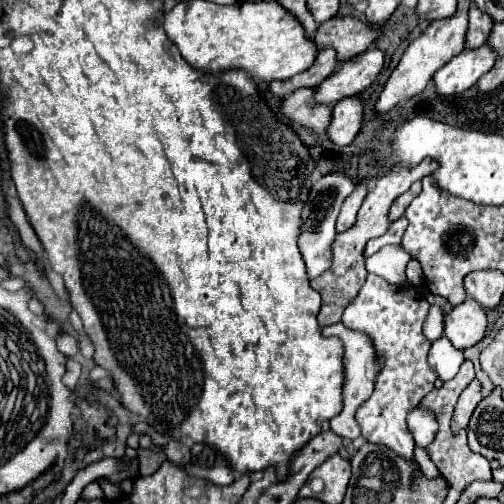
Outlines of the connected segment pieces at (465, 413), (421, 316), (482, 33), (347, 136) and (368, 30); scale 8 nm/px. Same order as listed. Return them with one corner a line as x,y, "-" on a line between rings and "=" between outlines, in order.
473,379
467,389
461,393
461,397
457,399
457,409
453,413
453,431
461,431
467,427
471,415
473,415
473,409
477,407
477,401
481,401
483,395
481,395
481,383
477,379
=
369,275
363,289
359,291
359,297
355,297
347,305
341,319
345,327
367,333
373,339
377,353
385,357
385,365
377,377
373,395
357,409
355,415
361,435
369,443
393,449
411,463
415,463
415,441
409,433
405,417
409,409
415,407
417,401
421,401
433,389
433,383
437,379
437,373
427,363
427,353
431,347
431,341
423,335
423,321
427,317
427,311
429,303
417,289
391,285
377,275
=
475,5
469,11
469,31
467,31
467,45
465,49
477,49
487,43
489,33
493,29
493,19
487,13
481,13
=
357,97
341,99
333,107
333,121
327,129
327,135
335,145
345,147
345,145
353,143
353,139
357,137
361,123
363,123
363,103
361,103
361,99
357,99
=
333,17
315,33
315,43
319,49
335,49
337,59
351,59
365,49
369,49
381,37
381,29
361,21
359,17

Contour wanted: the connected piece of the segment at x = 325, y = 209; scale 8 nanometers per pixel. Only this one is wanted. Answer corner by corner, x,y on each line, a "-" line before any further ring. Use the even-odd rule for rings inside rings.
329,173
325,177
321,177
309,193
309,201
303,209
303,227
301,227
301,237
299,237
301,255
307,265
309,279
319,277
331,265
331,243
335,239
335,221
339,215
339,207
343,205
343,199
353,191
353,187
355,187
355,181
349,179
347,175

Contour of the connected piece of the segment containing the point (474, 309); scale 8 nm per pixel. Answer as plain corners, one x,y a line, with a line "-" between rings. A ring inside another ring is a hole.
465,299
445,315
445,335
457,349
467,349
479,343
485,335
485,327
485,311
473,299

